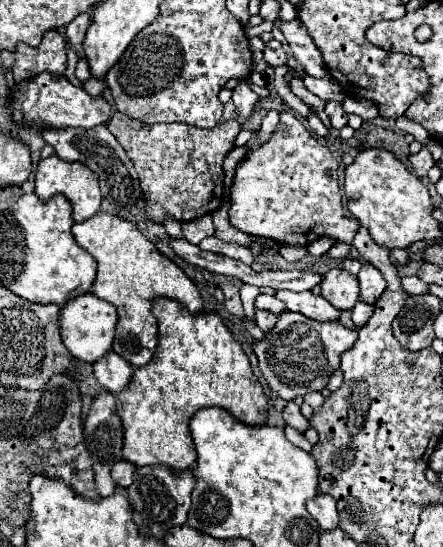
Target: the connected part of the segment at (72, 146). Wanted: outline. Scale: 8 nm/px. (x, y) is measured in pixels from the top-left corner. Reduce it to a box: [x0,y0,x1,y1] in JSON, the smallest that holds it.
[42,126,144,210]

